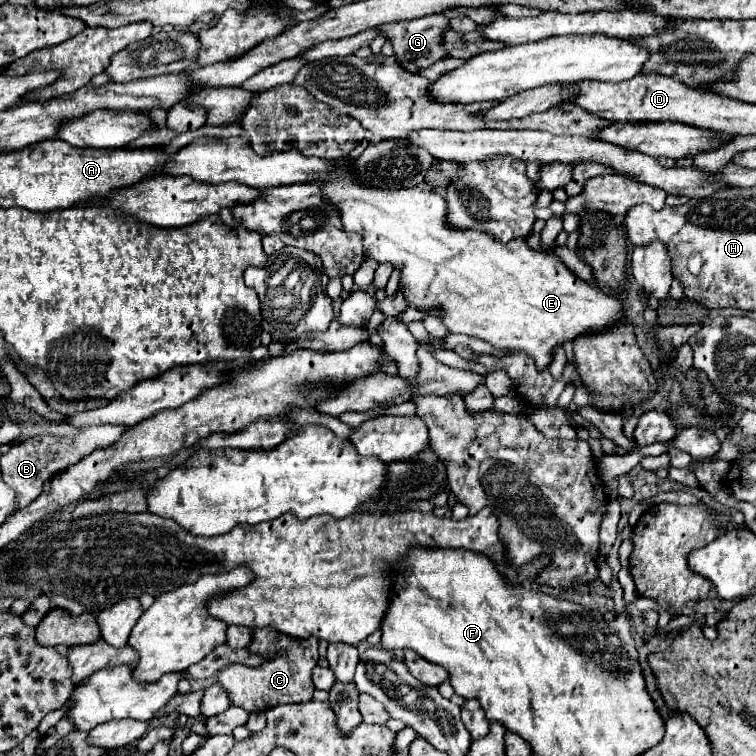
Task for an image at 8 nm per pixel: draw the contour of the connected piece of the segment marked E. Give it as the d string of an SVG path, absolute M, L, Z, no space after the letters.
M239 136L221 140L201 138L173 154L171 160L163 166L163 172L171 176L187 174L207 184L235 180L261 190L297 182L323 182L323 192L327 200L341 212L345 232L357 232L363 236L365 254L377 262L393 262L397 268L403 266L399 290L403 292L409 304L415 304L417 308L441 308L441 320L449 328L449 332L481 338L493 344L495 348L513 348L529 354L535 360L539 372L549 368L557 346L575 340L583 334L605 332L607 328L613 328L623 322L625 310L621 306L621 300L577 278L553 252L535 252L527 246L525 238L503 244L483 232L451 230L445 226L445 200L429 186L377 190L363 186L351 170L349 162L345 162L343 166L337 164L339 162L305 158L297 150L271 152L269 156L261 158L251 150L245 136Z

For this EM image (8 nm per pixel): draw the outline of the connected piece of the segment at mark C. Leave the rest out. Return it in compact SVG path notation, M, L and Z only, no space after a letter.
M257 628L253 632L253 644L249 652L263 656L267 652L279 652L279 656L275 660L263 662L259 668L231 664L219 672L217 682L227 692L233 706L239 706L247 712L265 712L277 704L303 704L311 700L311 694L315 690L311 682L311 670L317 666L319 660L315 638L295 642L293 638L283 636L281 632L275 632L271 628Z

